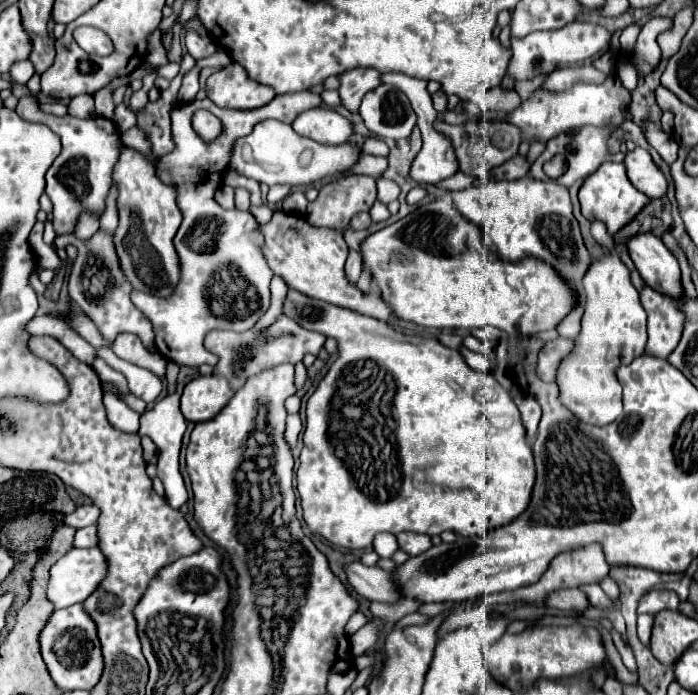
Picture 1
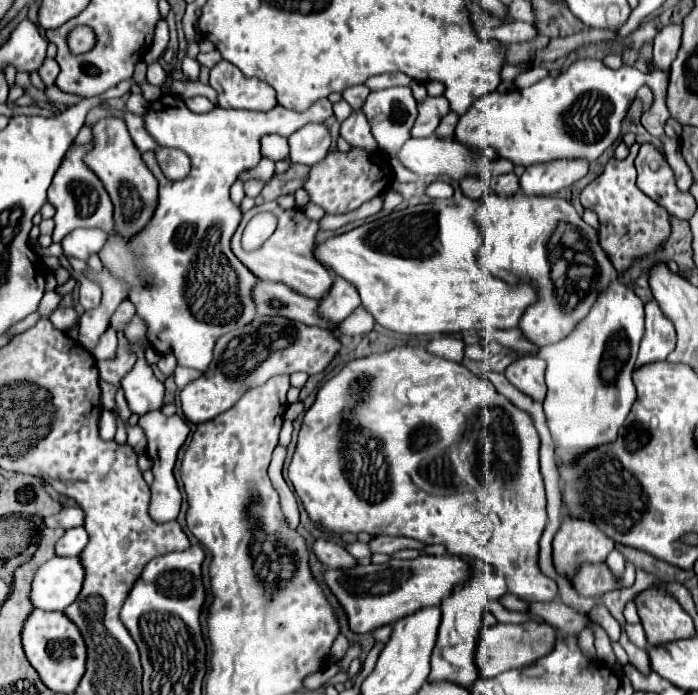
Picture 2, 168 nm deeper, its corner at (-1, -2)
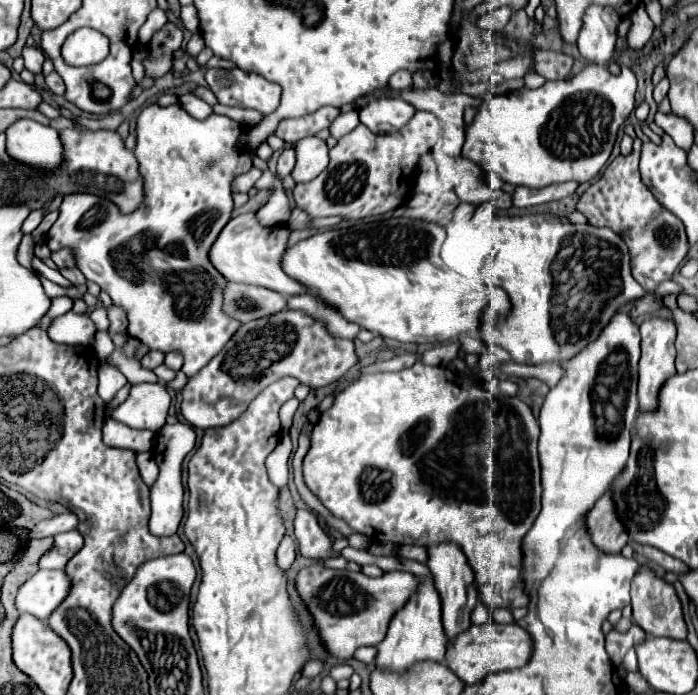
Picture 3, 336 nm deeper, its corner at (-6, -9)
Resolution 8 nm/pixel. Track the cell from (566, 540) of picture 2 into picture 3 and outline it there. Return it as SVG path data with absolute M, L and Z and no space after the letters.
M605 492L603 498L595 502L595 506L585 518L585 532L595 544L595 548L605 554L619 554L621 548L629 542L627 528L623 532L623 524L617 520L611 494L607 496Z

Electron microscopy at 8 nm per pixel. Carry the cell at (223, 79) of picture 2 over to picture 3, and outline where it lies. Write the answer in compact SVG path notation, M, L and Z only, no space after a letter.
M213 68L207 70L205 80L213 90L213 94L217 96L219 104L251 108L261 112L263 116L275 112L279 106L281 88L265 80L263 76L247 74L239 68L231 68L231 70Z

